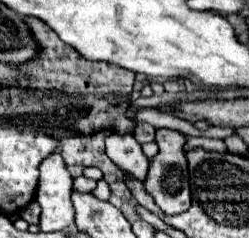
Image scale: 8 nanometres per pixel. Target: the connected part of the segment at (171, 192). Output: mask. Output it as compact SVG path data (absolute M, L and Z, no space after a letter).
M158 129L156 131L156 143L160 147L158 155L150 161L148 177L144 181L146 191L154 197L156 205L166 213L166 215L178 215L190 209L192 197L190 197L190 185L188 185L188 169L186 169L186 157L184 157L184 141L186 137L178 131L172 129Z

